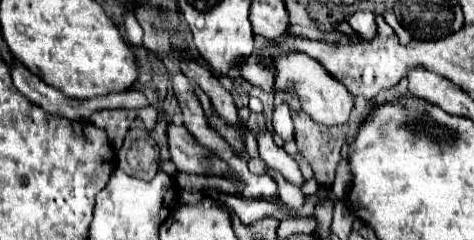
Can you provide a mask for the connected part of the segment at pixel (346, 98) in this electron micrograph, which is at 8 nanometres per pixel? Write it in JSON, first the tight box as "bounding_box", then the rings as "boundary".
{"bounding_box":[276,53,354,125],"boundary":[[[290,53],[282,55],[276,61],[276,87],[280,93],[296,93],[302,103],[302,111],[308,113],[316,123],[322,125],[342,125],[350,119],[350,111],[354,107],[354,97],[338,83],[336,79],[330,79],[326,71],[322,69],[320,63],[310,59],[308,55],[302,53]]]}

